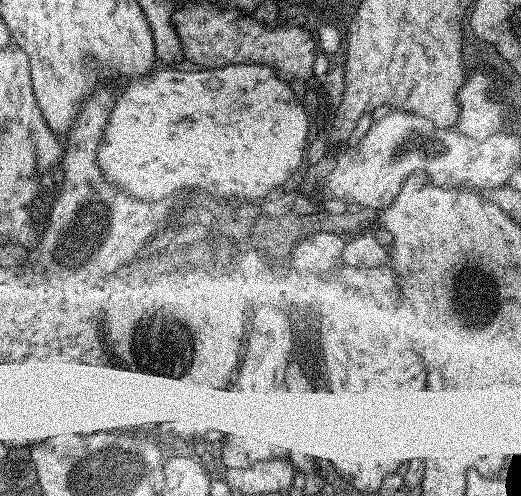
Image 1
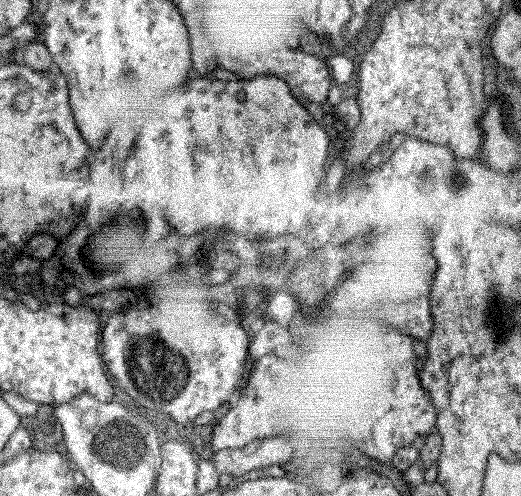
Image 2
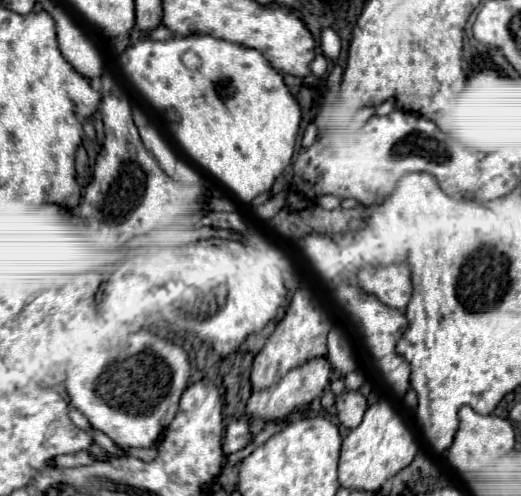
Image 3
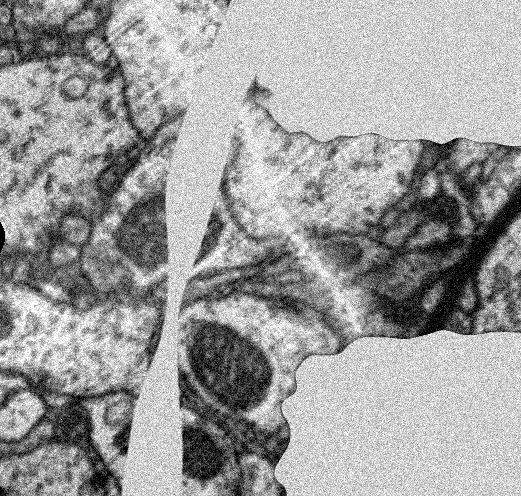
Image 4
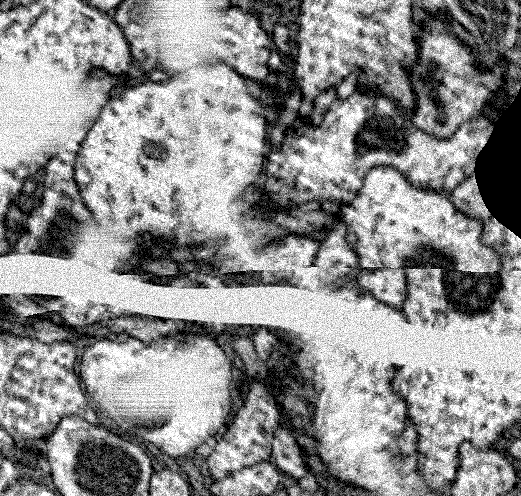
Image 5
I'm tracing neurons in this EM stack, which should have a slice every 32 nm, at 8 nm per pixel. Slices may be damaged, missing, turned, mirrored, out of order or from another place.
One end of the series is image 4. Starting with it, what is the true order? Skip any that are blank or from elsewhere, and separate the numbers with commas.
4, 2, 1, 3, 5

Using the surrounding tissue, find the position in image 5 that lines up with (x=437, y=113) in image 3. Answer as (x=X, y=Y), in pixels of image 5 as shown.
(x=392, y=93)

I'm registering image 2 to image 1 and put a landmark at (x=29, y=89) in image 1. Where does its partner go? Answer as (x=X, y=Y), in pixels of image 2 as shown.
(x=65, y=104)

